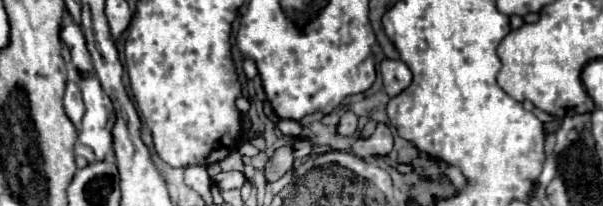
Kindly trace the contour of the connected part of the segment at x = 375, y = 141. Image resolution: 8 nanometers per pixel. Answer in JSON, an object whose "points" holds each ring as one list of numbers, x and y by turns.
{"points":[[377,124,377,130,369,138,357,138,351,144,351,152,361,158,385,156,393,150,393,136,385,124]]}

